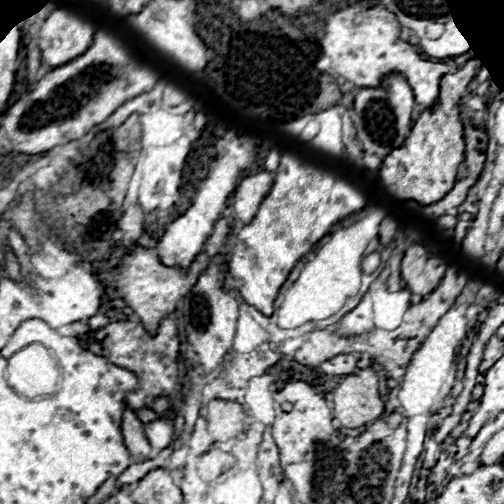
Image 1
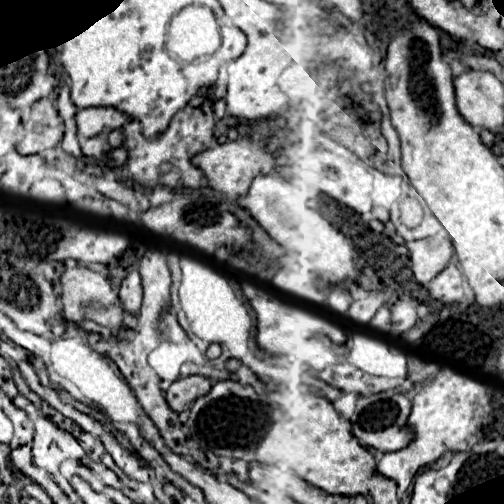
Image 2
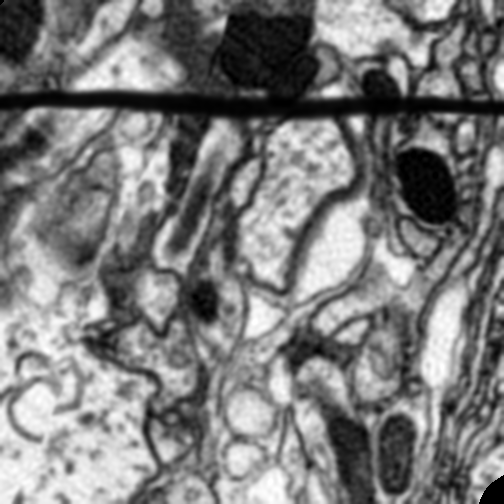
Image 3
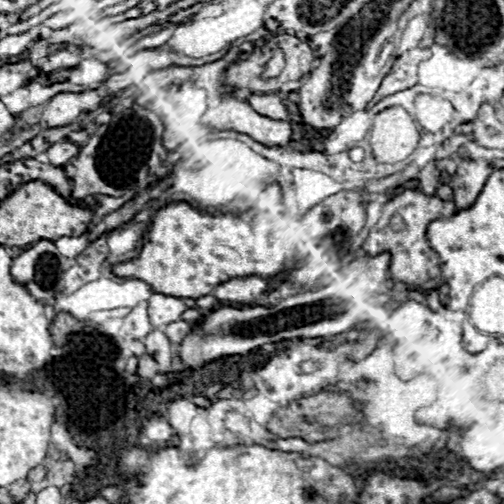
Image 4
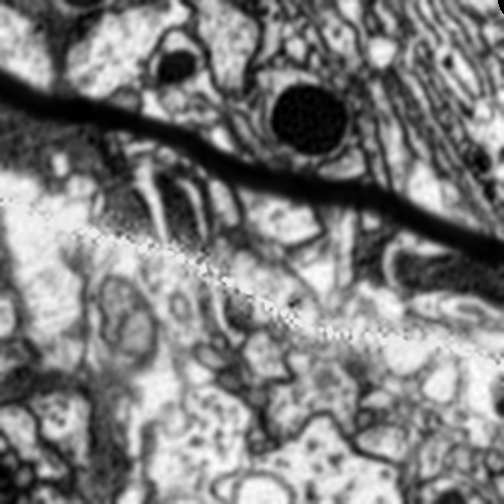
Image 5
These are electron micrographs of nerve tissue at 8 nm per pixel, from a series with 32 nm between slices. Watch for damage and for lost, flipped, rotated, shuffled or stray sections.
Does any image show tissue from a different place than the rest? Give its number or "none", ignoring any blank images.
none

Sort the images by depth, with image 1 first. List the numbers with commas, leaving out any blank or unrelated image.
1, 2, 3, 4, 5

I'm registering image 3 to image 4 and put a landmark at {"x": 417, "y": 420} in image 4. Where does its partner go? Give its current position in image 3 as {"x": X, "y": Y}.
{"x": 24, "y": 270}

